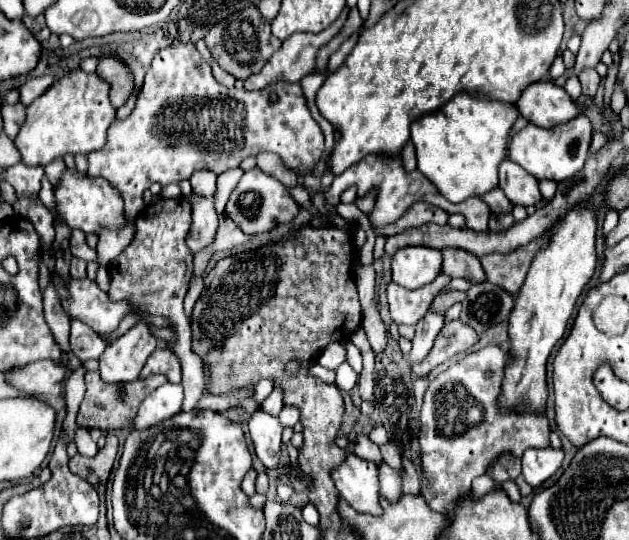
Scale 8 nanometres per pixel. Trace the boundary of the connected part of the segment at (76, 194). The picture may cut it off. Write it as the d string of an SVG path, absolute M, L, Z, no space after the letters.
M66 168L58 188L54 188L54 196L56 196L56 216L60 216L70 228L78 228L86 234L96 234L102 228L114 230L128 224L124 216L124 200L120 190L102 178L80 176L78 172Z

